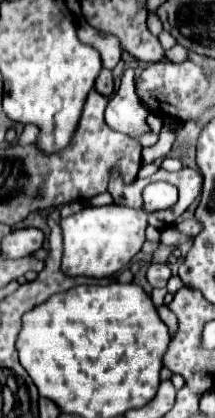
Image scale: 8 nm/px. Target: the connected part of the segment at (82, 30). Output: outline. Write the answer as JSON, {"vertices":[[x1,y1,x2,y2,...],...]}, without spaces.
{"vertices":[[85,21,79,23,77,35,79,35,79,39,83,39,83,43,87,43,87,45,91,45,93,49,99,51,105,69,115,69,115,65,117,65,119,59,121,59,119,39,115,39,113,35,103,35,103,33,95,31,95,29,89,27]]}

